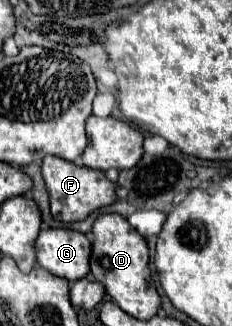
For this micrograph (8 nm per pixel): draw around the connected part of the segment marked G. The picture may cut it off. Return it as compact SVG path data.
M41 229L39 237L35 241L35 251L37 251L37 265L43 267L45 271L65 277L69 283L85 277L89 273L89 255L91 255L91 243L89 239L79 233L79 231L69 231L69 229Z

